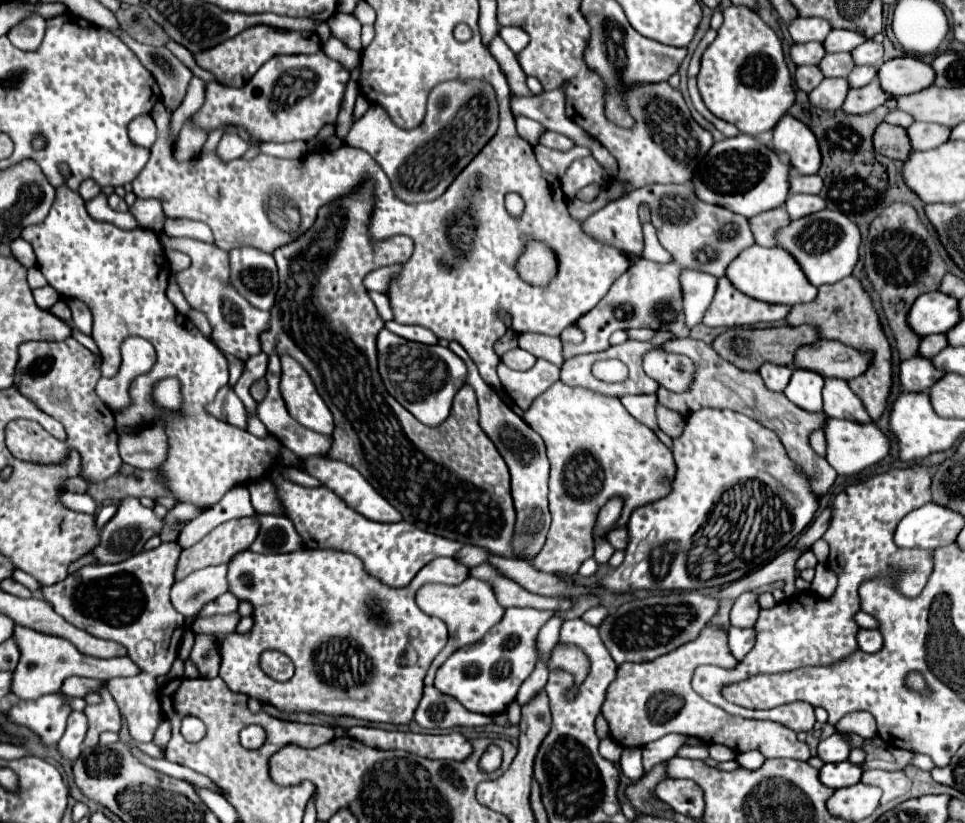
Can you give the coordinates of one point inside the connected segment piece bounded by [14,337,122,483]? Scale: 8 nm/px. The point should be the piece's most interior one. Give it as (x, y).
(58, 377)

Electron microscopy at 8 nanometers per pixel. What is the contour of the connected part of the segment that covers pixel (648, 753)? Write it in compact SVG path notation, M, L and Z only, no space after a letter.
M666 735L662 739L656 739L654 743L648 743L646 747L642 747L642 755L644 755L644 769L650 771L654 765L668 761L676 755L676 751L684 745L686 737L684 735Z

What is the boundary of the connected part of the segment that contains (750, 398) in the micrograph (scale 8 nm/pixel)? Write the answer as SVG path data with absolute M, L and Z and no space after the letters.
M674 337L674 339L668 339L666 343L662 343L660 349L670 351L670 353L684 353L694 363L694 373L692 373L692 381L690 381L688 389L682 393L674 393L674 391L666 391L664 387L660 387L656 393L660 405L664 405L670 411L678 411L680 415L686 415L686 417L702 407L736 409L738 413L744 413L750 419L756 419L764 427L772 429L784 441L784 447L786 447L790 459L796 463L796 467L800 471L804 471L804 477L810 481L810 487L816 493L816 497L822 497L830 489L830 485L836 479L836 471L828 465L828 461L824 457L818 457L812 451L812 447L808 445L810 431L824 427L826 415L806 413L800 407L796 407L794 403L790 403L784 397L784 393L768 391L758 373L746 373L746 371L736 369L732 363L718 357L716 351L710 345L706 345L704 341L698 341L692 337Z

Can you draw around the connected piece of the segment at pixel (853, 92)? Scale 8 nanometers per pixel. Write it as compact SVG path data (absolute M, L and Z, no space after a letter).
M878 79L868 83L866 87L860 89L850 89L846 95L846 103L842 105L842 111L848 115L864 115L876 109L878 105L884 105L890 97L880 89Z

